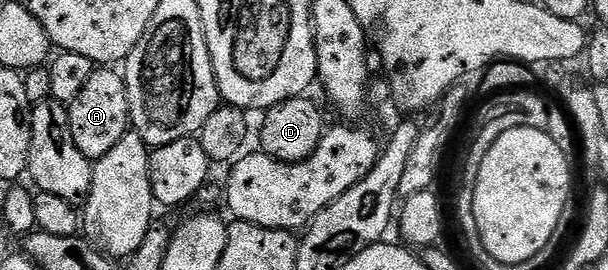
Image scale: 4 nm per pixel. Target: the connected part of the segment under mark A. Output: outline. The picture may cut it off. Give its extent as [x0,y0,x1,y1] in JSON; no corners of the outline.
[68,67,131,159]

